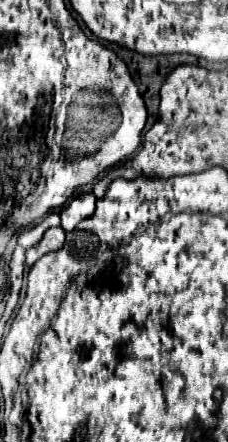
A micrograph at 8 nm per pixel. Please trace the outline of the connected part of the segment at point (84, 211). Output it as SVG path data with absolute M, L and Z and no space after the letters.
M83 193L75 199L71 199L63 211L61 211L61 227L69 233L75 229L75 225L83 219L87 219L89 215L93 215L95 211L95 195L93 193Z

